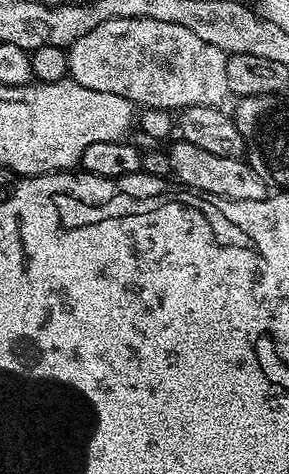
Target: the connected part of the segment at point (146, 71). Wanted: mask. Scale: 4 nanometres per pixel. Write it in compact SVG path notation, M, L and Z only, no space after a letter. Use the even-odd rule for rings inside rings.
M116 18L96 26L96 30L88 30L84 38L74 41L68 49L70 57L69 79L76 81L80 86L88 86L88 90L104 90L104 94L120 94L120 98L128 98L136 106L142 108L165 108L167 110L181 110L188 106L208 106L217 108L225 105L226 96L231 95L228 86L228 68L226 66L227 53L222 52L212 42L204 42L192 30L184 30L184 26L172 26L172 22L156 22L152 18Z

